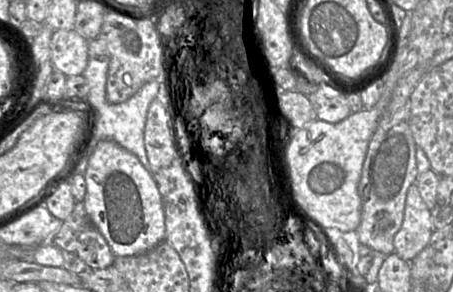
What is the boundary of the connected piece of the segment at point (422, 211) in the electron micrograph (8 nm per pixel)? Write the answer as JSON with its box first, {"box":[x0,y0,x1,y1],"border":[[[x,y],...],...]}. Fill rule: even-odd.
{"box":[393,182,434,261],"border":[[[414,182],[407,191],[402,225],[393,239],[394,252],[411,261],[427,246],[434,230],[431,210]]]}

